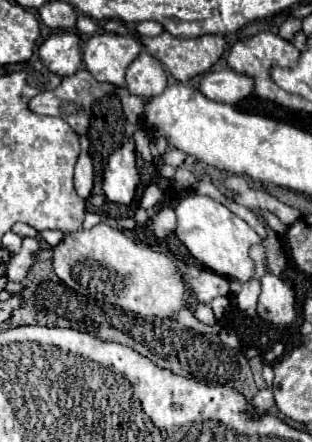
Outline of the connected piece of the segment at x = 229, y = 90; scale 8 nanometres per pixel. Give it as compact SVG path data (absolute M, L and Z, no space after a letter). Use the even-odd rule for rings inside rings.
M232 69L210 71L200 81L200 93L220 103L238 103L246 99L250 91L252 91L252 79L246 75L238 75Z

